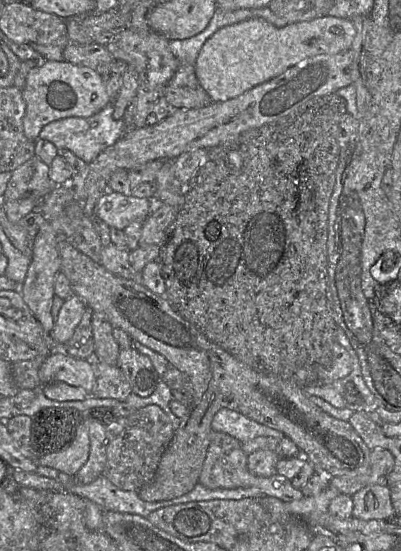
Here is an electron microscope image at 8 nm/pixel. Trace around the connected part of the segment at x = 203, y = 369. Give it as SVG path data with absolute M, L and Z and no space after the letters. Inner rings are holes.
M69 239L60 240L57 244L57 249L61 260L61 271L68 278L73 294L80 297L83 300L83 302L86 304L86 306L89 307L92 311L102 313L114 328L117 327L124 330L127 334L129 334L132 340L136 340L139 343L143 344L144 346L164 356L172 366L177 368L180 372L182 372L185 375L186 382L190 384L192 389L192 402L188 406L187 413L183 418L180 418L181 423L179 427L174 431L173 439L159 462L159 465L153 480L149 484L145 485L140 490L138 490L138 495L140 499L146 502L170 500L189 493L195 487L195 485L199 482L199 476L203 467L204 460L206 458L207 449L210 441L210 435L212 432L212 428L211 428L212 419L214 415L222 408L227 408L230 410L237 411L260 424L263 424L265 426L268 426L270 428L273 428L283 433L285 437L292 440L295 443L295 445L299 448L300 450L299 456L304 456L314 467L316 467L316 472L317 470L322 470L323 473L328 473L329 475L332 475L335 477L355 477L358 475L365 475L366 473L368 473L369 455L371 450L363 442L361 437L357 434L357 432L349 424L348 421L339 420L330 416L325 411L320 409L317 405L315 405L313 402L311 402L309 400L308 394L303 390L303 387L300 384L296 383L295 381L287 377L265 375L254 371L246 364L242 363L234 356L226 352L224 349L222 349L218 345L211 342L209 339L207 339L205 335L203 335L192 324L190 324L187 320L182 318L172 308L169 301L165 298L165 296L159 296L153 293L151 290L146 288L141 282L137 282L131 279L126 279L109 272L101 263L97 263L93 261L90 257L86 256L85 254L80 252L77 248L75 248Z

